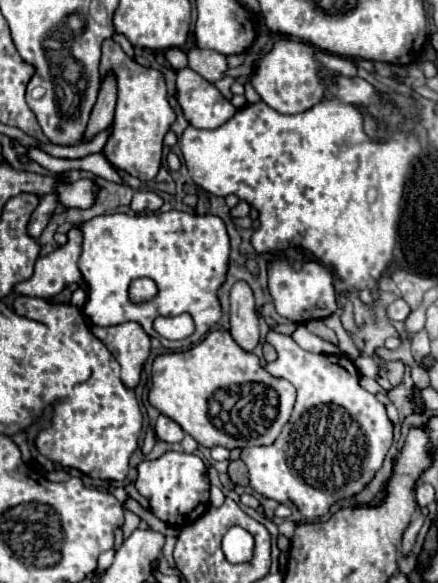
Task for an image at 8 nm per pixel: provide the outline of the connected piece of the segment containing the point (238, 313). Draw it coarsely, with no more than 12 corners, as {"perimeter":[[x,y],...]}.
{"perimeter":[[230,291],[230,333],[246,351],[260,341],[254,293]]}

